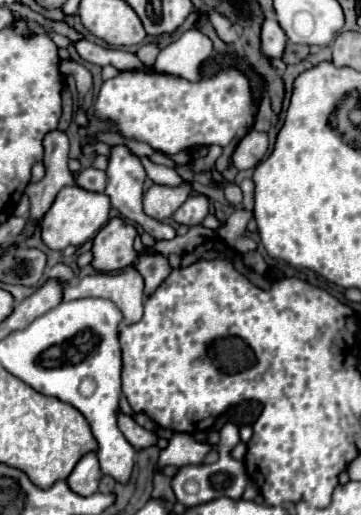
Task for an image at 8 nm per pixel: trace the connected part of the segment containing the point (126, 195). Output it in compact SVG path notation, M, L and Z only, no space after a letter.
M113 147L111 151L111 159L109 159L109 167L107 167L107 187L105 193L111 199L111 205L121 213L121 217L129 219L131 223L135 223L137 227L141 227L145 233L149 233L155 241L161 239L173 239L177 233L171 225L155 221L151 217L147 217L141 209L141 197L143 197L143 181L145 181L145 169L141 165L141 161L127 149L127 147Z

